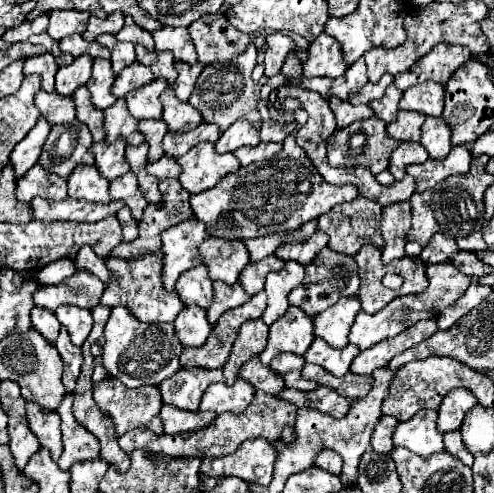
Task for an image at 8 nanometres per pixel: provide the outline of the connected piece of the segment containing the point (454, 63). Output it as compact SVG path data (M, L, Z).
M438 44L426 56L422 56L422 60L418 60L410 70L398 74L394 84L400 90L408 90L410 86L428 80L446 84L450 76L470 58L470 50L462 44Z

